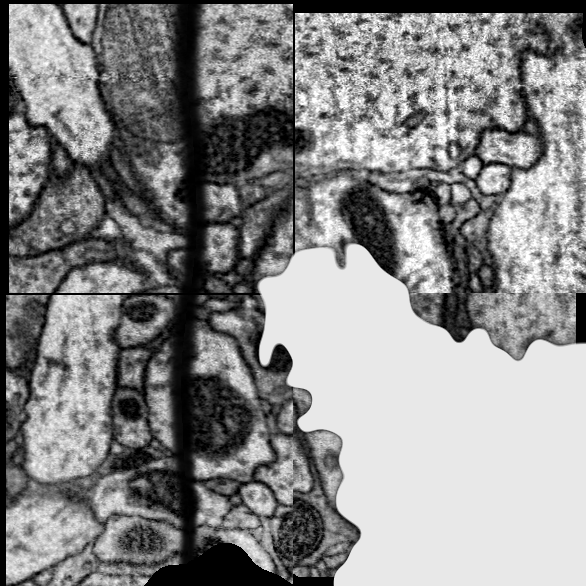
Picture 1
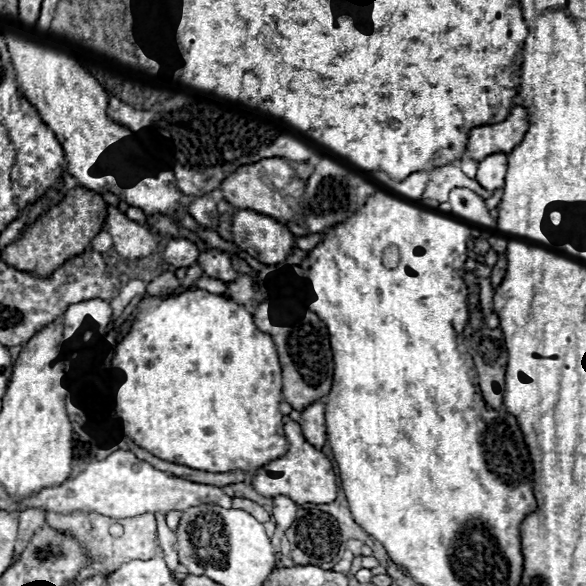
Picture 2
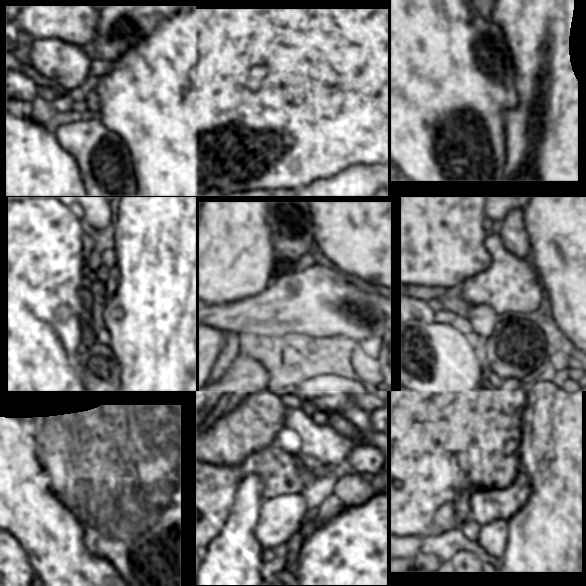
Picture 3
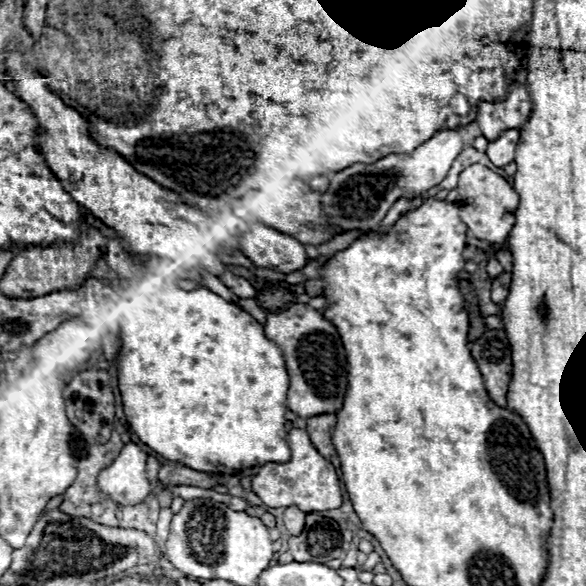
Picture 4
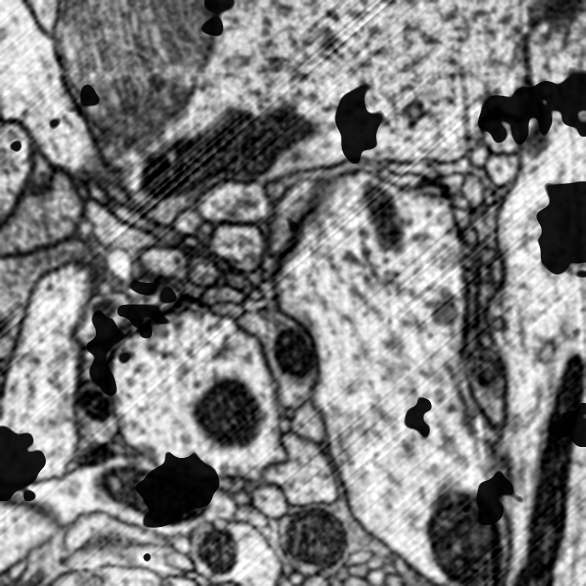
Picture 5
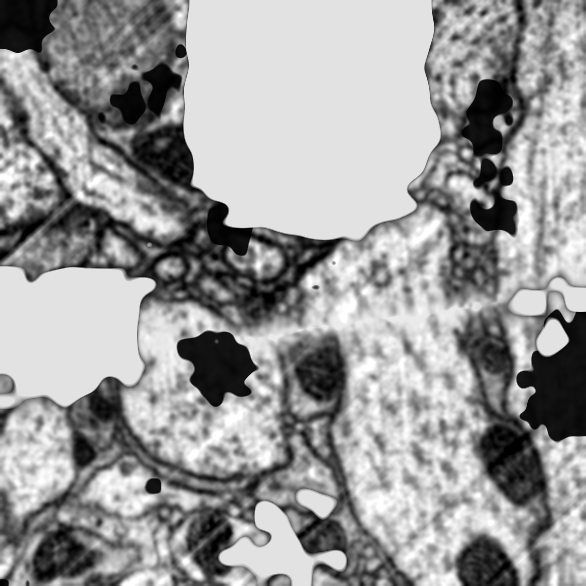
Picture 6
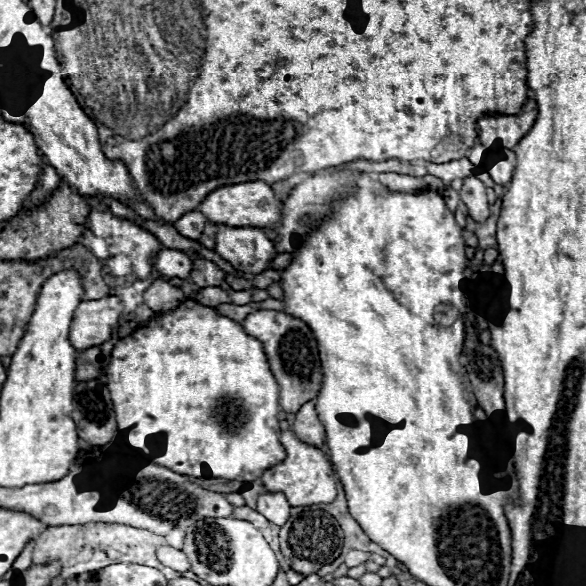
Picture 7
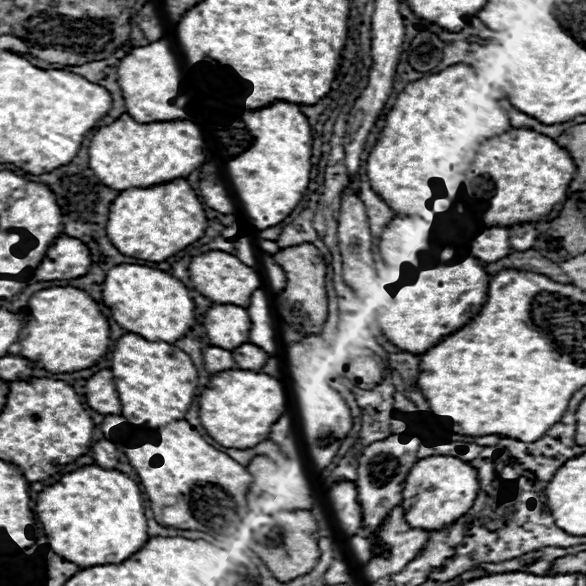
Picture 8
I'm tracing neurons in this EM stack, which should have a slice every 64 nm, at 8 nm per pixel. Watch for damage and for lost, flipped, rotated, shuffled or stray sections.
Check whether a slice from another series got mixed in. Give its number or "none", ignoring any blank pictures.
8

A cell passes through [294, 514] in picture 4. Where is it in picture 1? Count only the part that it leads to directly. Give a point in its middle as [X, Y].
[256, 496]

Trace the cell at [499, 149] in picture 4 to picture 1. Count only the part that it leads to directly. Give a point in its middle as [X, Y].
[493, 180]

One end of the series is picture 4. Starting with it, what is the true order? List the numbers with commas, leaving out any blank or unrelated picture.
4, 6, 2, 3, 7, 5, 1

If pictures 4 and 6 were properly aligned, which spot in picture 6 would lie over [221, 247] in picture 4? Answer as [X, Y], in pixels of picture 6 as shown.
[210, 258]

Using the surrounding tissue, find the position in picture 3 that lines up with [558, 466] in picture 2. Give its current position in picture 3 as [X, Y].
[546, 70]

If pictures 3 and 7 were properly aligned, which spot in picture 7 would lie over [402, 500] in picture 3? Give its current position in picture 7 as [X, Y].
[406, 124]

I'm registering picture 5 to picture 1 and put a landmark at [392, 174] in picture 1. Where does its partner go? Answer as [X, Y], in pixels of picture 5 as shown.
[401, 162]

